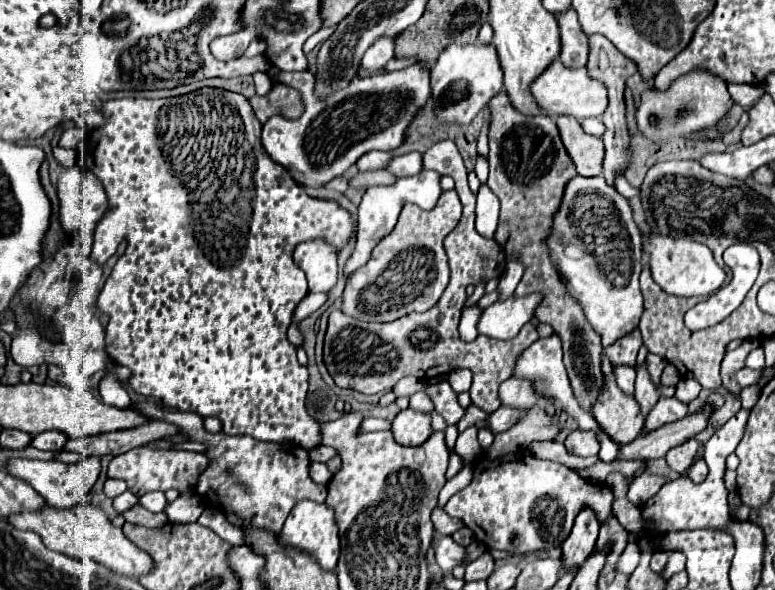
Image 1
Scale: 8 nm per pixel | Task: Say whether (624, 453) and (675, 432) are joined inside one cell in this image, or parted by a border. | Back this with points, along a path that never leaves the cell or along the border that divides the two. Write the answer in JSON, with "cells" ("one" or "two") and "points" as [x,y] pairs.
{"cells":"one","points":[[649,440]]}

